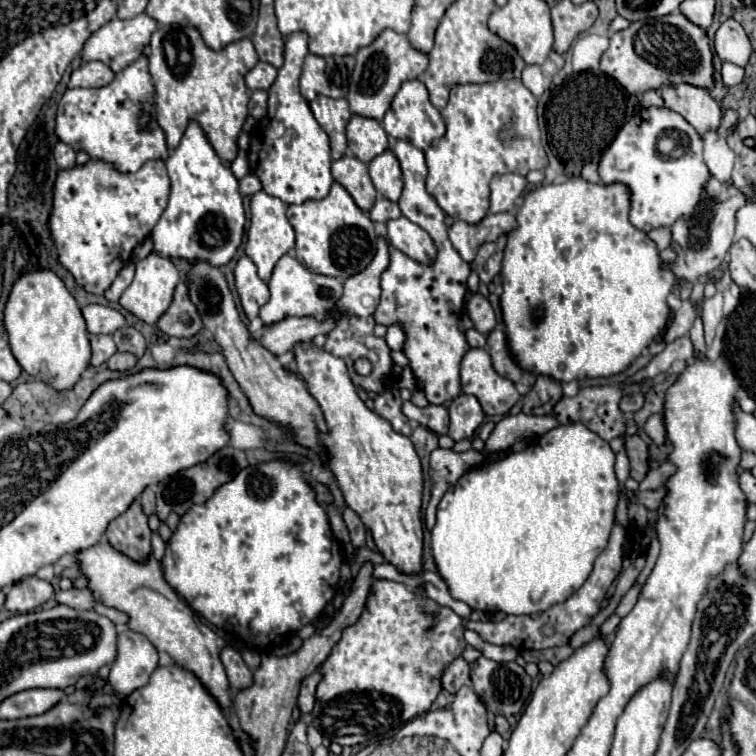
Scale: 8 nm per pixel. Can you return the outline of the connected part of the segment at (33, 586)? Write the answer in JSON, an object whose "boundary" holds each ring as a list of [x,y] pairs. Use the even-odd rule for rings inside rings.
{"boundary":[[[30,577],[28,581],[16,583],[6,593],[6,609],[12,613],[28,613],[42,607],[54,597],[54,587],[50,581],[40,577]]]}

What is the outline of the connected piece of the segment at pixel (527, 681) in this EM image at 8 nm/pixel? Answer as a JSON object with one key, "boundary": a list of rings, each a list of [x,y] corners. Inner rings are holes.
{"boundary":[[[480,657],[470,665],[470,669],[472,669],[472,687],[478,693],[478,697],[482,699],[482,703],[488,707],[490,713],[510,717],[510,715],[520,713],[524,709],[524,705],[528,703],[532,679],[524,671],[524,667],[520,667],[518,663],[514,663],[514,661],[496,663],[486,657]]]}

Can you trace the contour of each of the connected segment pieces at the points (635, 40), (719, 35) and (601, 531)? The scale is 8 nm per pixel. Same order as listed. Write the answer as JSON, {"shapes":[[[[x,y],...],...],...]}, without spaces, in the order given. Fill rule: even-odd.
{"shapes":[[[[676,11],[652,21],[634,21],[628,29],[614,33],[610,47],[602,55],[600,69],[632,95],[642,95],[650,89],[658,91],[664,85],[676,87],[680,83],[708,91],[714,85],[712,57],[706,31]]],[[[728,19],[720,25],[720,29],[716,31],[716,37],[714,37],[714,49],[722,61],[730,61],[730,63],[742,65],[742,67],[748,63],[748,59],[752,55],[750,39],[746,37],[742,25],[736,23],[734,19]]],[[[560,425],[560,427],[548,431],[544,437],[536,439],[536,443],[526,447],[526,451],[512,453],[500,461],[480,465],[480,467],[468,471],[466,475],[462,475],[458,479],[458,483],[454,487],[450,487],[446,491],[446,495],[442,497],[442,501],[438,505],[436,525],[432,529],[432,555],[434,555],[434,561],[438,565],[438,573],[448,583],[452,597],[468,603],[470,609],[480,609],[486,613],[502,611],[506,615],[540,613],[540,611],[560,603],[560,601],[566,601],[590,577],[596,557],[604,551],[604,547],[608,543],[610,529],[614,525],[616,503],[618,503],[618,479],[614,475],[614,453],[612,453],[610,445],[584,425]]]]}

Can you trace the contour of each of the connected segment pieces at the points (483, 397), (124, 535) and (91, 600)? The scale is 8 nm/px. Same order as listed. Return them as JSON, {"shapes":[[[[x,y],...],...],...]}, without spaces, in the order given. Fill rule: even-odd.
{"shapes":[[[[470,349],[462,359],[460,375],[462,393],[474,395],[488,417],[506,415],[520,401],[514,383],[494,371],[486,349]]],[[[134,501],[124,515],[114,519],[106,531],[108,543],[116,551],[124,553],[126,557],[138,563],[146,561],[146,557],[150,557],[152,553],[150,537],[152,537],[152,531],[148,527],[148,517],[142,513],[142,507],[138,501]]],[[[90,589],[58,591],[56,599],[58,599],[58,603],[64,603],[64,605],[68,605],[72,609],[94,609],[94,605],[100,603]]]]}

